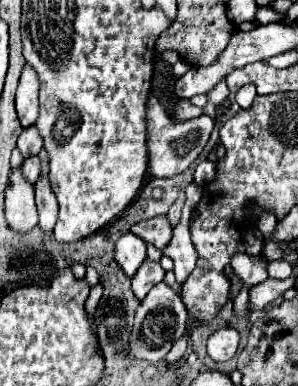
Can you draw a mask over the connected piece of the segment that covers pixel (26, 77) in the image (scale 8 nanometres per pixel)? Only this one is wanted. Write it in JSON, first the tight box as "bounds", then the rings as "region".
{"bounds":[16,66,38,128],"region":[[[26,66],[20,76],[18,92],[16,92],[16,112],[20,118],[22,128],[30,128],[38,120],[38,76],[34,76],[34,70]]]}

